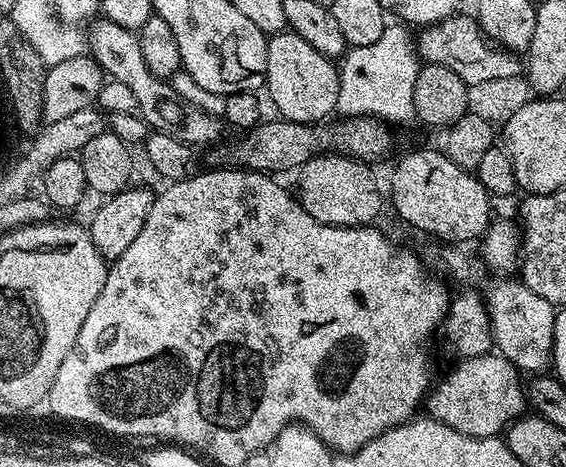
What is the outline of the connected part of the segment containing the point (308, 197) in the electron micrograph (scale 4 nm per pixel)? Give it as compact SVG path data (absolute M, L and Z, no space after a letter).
M330 151L302 165L297 177L297 189L301 206L324 225L335 227L355 227L356 225L372 226L381 213L381 193L377 190L377 181L368 164L357 161L354 157L338 155Z

